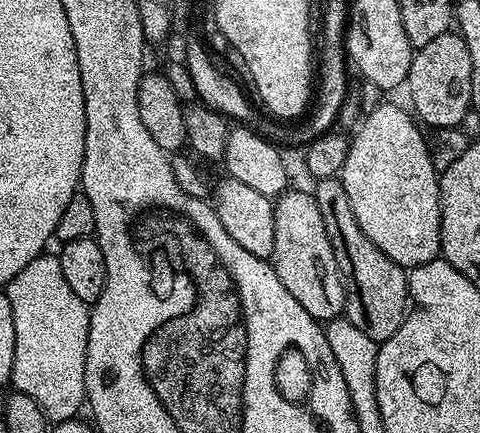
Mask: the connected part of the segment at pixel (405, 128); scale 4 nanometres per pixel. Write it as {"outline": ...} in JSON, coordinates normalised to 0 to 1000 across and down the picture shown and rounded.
{"outline":[[[792,238],[779,252],[769,254],[756,268],[752,289],[735,300],[733,314],[727,319],[725,367],[717,367],[708,416],[717,423],[717,441],[725,441],[725,469],[733,469],[733,487],[742,497],[742,515],[750,515],[750,533],[758,533],[758,543],[767,543],[767,552],[775,552],[775,561],[783,561],[783,570],[792,570],[792,580],[800,580],[800,589],[808,589],[808,598],[817,598],[827,612],[840,617],[860,617],[906,600],[921,573],[921,471],[917,469],[917,432],[913,430],[917,400],[904,388],[896,365],[892,316],[890,309],[885,316],[877,307],[881,300],[875,296],[873,282],[852,259],[846,263],[833,245],[804,240]]]}

